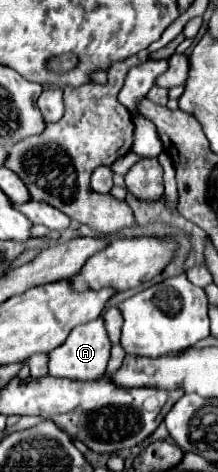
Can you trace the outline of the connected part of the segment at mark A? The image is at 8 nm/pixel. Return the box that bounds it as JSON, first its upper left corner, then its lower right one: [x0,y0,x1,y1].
[48,317,112,381]

